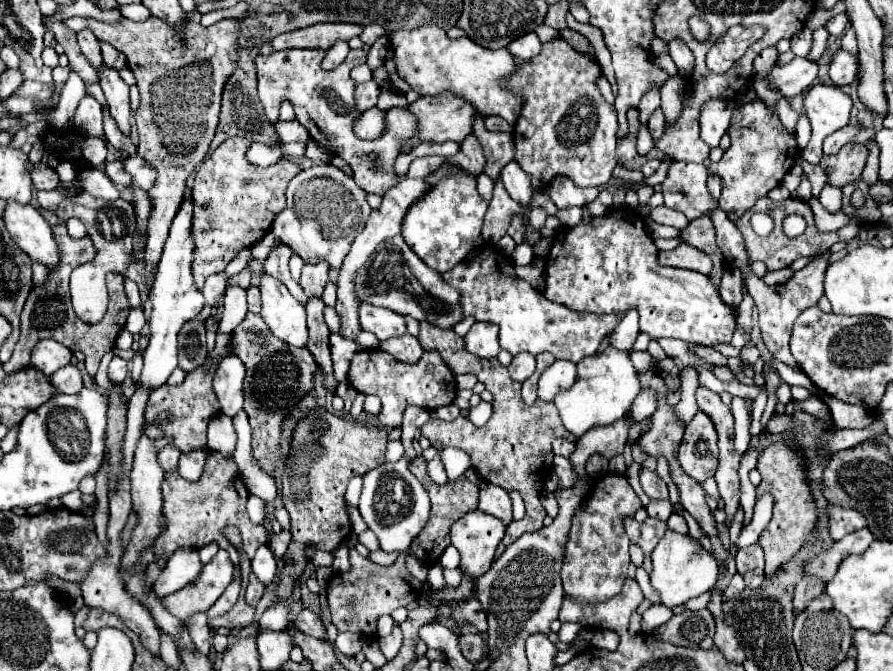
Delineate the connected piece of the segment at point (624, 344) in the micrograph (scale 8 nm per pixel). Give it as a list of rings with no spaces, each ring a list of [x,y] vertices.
[[[630,309],[630,311],[626,311],[620,325],[610,335],[610,345],[618,347],[622,351],[630,351],[636,337],[638,337],[638,333],[640,333],[640,329],[638,329],[638,311]]]

